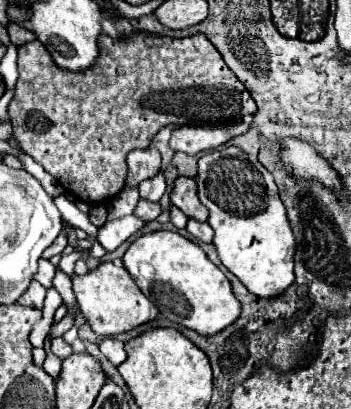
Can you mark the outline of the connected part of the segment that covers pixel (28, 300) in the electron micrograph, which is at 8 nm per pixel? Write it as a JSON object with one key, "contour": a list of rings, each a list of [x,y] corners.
{"contour":[[[36,280],[30,284],[30,288],[20,296],[18,304],[22,306],[30,306],[30,308],[42,308],[42,302],[44,302],[44,296],[46,296],[46,288],[40,286]]]}

